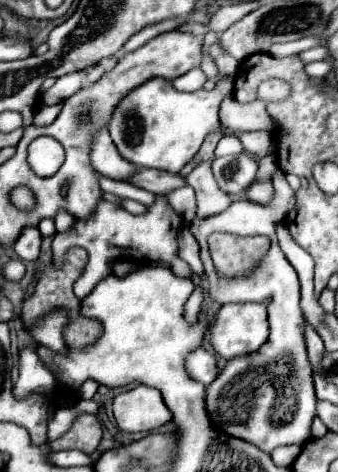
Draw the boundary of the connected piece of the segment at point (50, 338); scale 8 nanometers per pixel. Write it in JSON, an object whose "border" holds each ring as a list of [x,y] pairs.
{"border":[[[63,311],[51,313],[45,319],[41,319],[41,323],[31,331],[31,335],[35,337],[37,343],[63,355],[66,352],[66,346],[61,339],[61,329],[65,327],[65,323],[67,323],[67,319],[65,319]]]}

